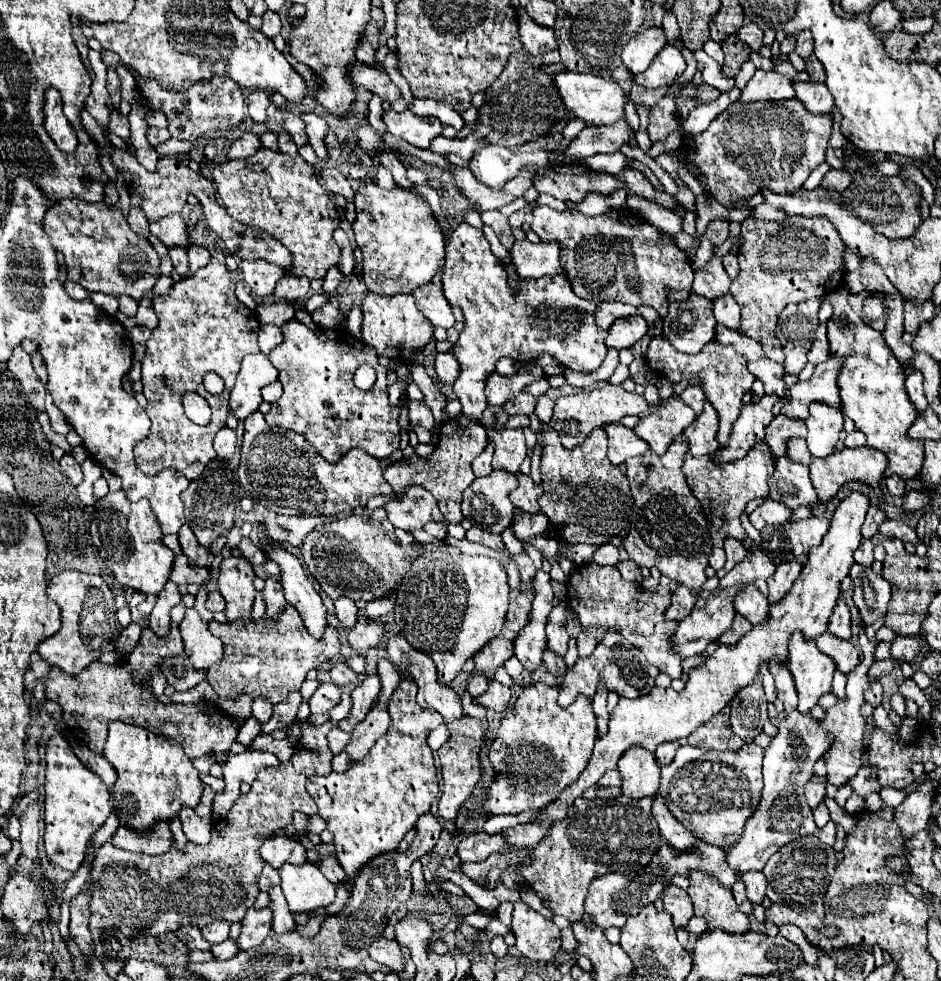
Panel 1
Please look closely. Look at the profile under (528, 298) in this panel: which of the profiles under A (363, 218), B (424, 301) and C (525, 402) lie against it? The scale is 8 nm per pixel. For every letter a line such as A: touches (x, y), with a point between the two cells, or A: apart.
A: touches (444, 254)
B: touches (443, 290)
C: apart

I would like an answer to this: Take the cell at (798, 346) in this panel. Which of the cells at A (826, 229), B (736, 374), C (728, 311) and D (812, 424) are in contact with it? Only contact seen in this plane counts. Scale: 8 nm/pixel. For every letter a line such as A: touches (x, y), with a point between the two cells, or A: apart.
A: touches (777, 323)
B: apart
C: apart
D: apart

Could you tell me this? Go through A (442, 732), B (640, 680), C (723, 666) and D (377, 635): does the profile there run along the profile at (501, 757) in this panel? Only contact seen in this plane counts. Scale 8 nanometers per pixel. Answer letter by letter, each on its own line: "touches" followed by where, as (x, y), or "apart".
A: apart
B: touches (573, 702)
C: touches (575, 780)
D: apart

